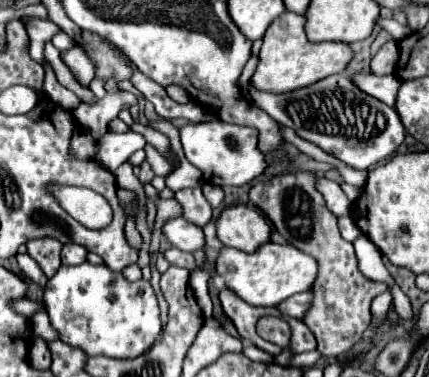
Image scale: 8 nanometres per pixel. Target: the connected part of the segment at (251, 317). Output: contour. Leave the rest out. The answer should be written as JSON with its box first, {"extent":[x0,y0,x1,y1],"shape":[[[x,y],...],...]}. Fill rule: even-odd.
{"extent":[220,290,282,356],"shape":[[[220,290],[220,302],[222,302],[222,308],[226,312],[226,316],[234,322],[238,334],[250,342],[254,342],[260,350],[272,354],[272,356],[278,356],[282,352],[280,346],[272,344],[272,342],[266,342],[258,336],[256,332],[256,322],[262,318],[262,316],[282,316],[276,308],[256,308],[256,306],[250,306],[246,304],[242,298],[238,298],[234,292],[230,290]]]}

